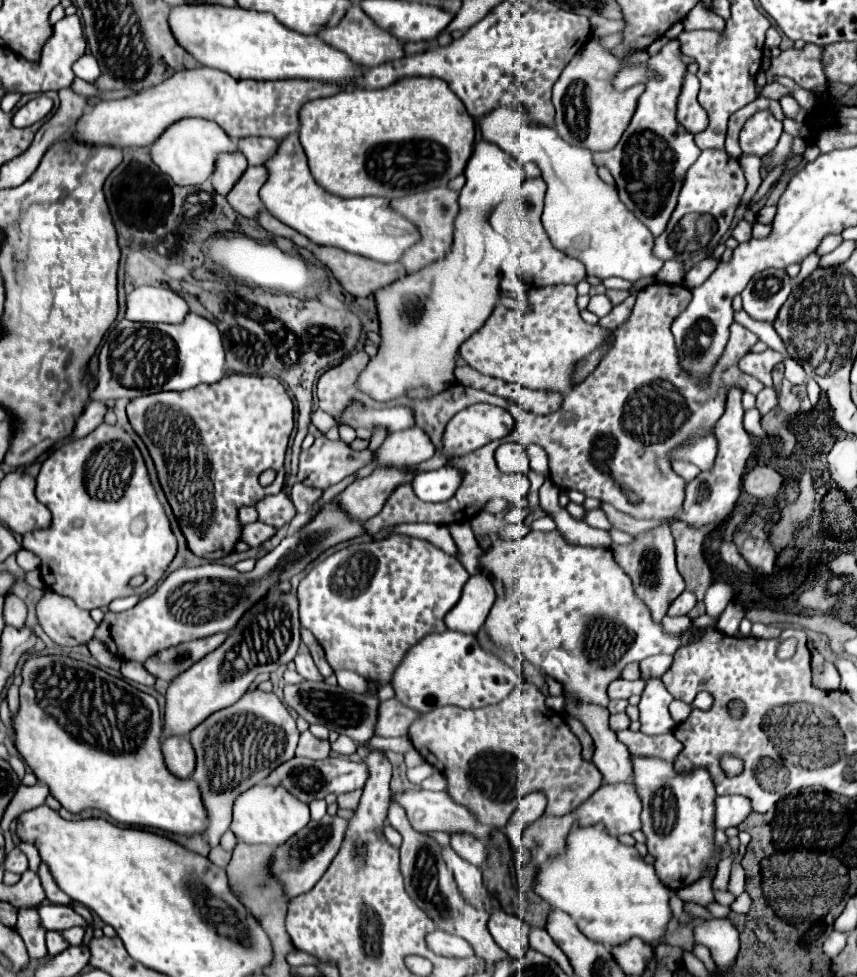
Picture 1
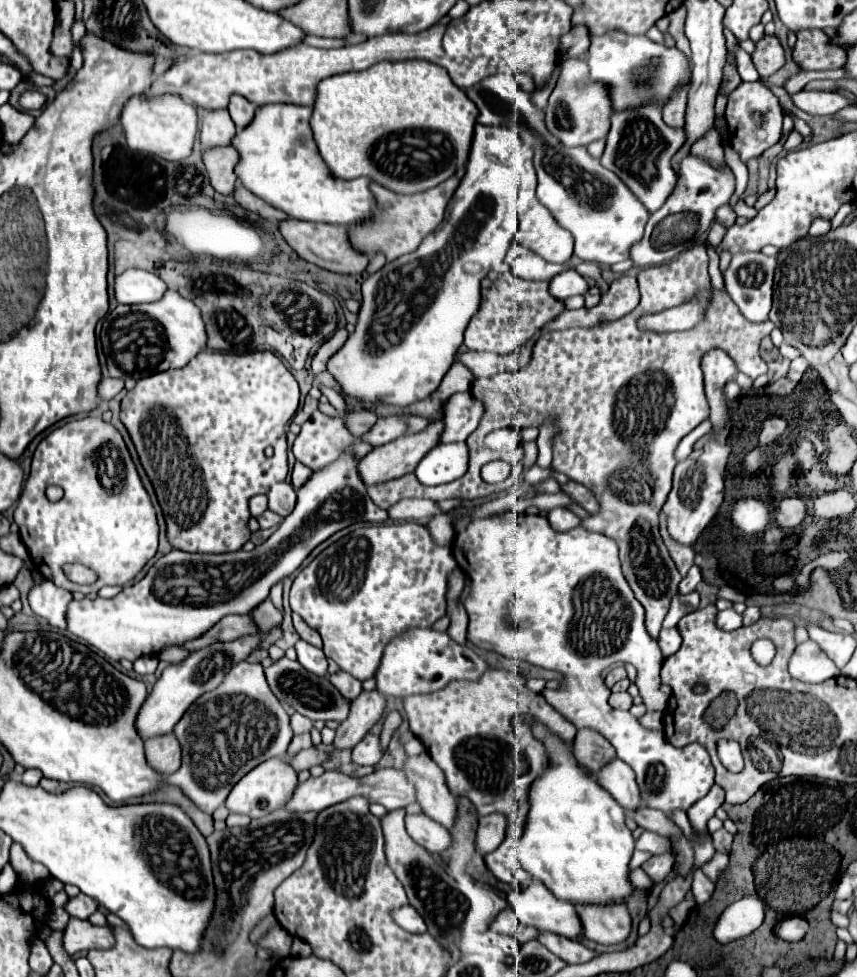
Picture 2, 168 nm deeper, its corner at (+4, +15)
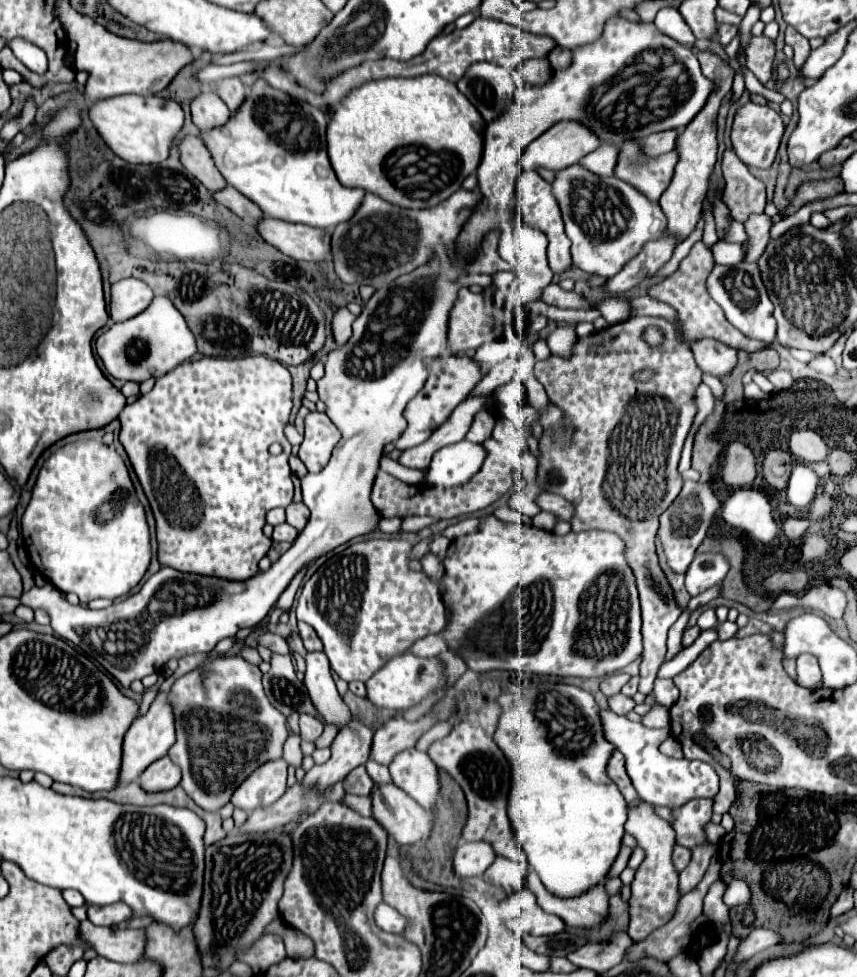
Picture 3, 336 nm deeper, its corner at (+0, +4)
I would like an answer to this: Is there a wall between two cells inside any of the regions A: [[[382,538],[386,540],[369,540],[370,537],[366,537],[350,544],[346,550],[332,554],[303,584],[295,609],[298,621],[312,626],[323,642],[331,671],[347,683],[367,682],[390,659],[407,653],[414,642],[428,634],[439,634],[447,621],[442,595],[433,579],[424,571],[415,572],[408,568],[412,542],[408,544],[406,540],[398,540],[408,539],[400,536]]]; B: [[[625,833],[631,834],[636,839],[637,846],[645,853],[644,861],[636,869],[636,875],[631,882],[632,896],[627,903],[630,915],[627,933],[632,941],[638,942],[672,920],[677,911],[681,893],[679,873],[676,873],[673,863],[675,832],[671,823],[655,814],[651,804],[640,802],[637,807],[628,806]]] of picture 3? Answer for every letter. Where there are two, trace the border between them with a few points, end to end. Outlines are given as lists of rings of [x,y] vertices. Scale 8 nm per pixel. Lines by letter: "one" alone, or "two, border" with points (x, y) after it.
A: one
B: one

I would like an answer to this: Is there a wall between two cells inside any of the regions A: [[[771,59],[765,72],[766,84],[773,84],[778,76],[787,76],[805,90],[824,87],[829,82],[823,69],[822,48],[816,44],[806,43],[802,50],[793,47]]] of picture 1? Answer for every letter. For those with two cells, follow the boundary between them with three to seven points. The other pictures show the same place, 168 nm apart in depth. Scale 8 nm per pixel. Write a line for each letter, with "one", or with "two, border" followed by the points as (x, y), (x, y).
A: one

